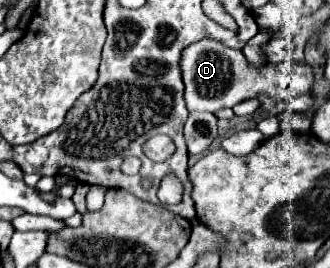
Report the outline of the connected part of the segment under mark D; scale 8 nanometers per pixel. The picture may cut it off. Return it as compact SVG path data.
M199 41L197 45L189 45L183 53L181 61L183 83L185 83L185 101L189 111L209 111L217 113L219 109L231 109L241 101L267 95L271 99L293 101L299 95L307 95L313 87L313 67L305 61L287 61L279 65L263 65L251 67L241 51L229 49L219 41Z

